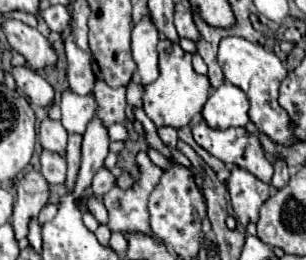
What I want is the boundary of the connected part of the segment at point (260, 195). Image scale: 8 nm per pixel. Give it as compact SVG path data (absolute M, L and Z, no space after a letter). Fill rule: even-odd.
M237 166L231 168L227 190L231 196L231 206L243 226L259 220L259 208L271 194L265 182L259 182L253 174L247 174L247 170L239 170Z

